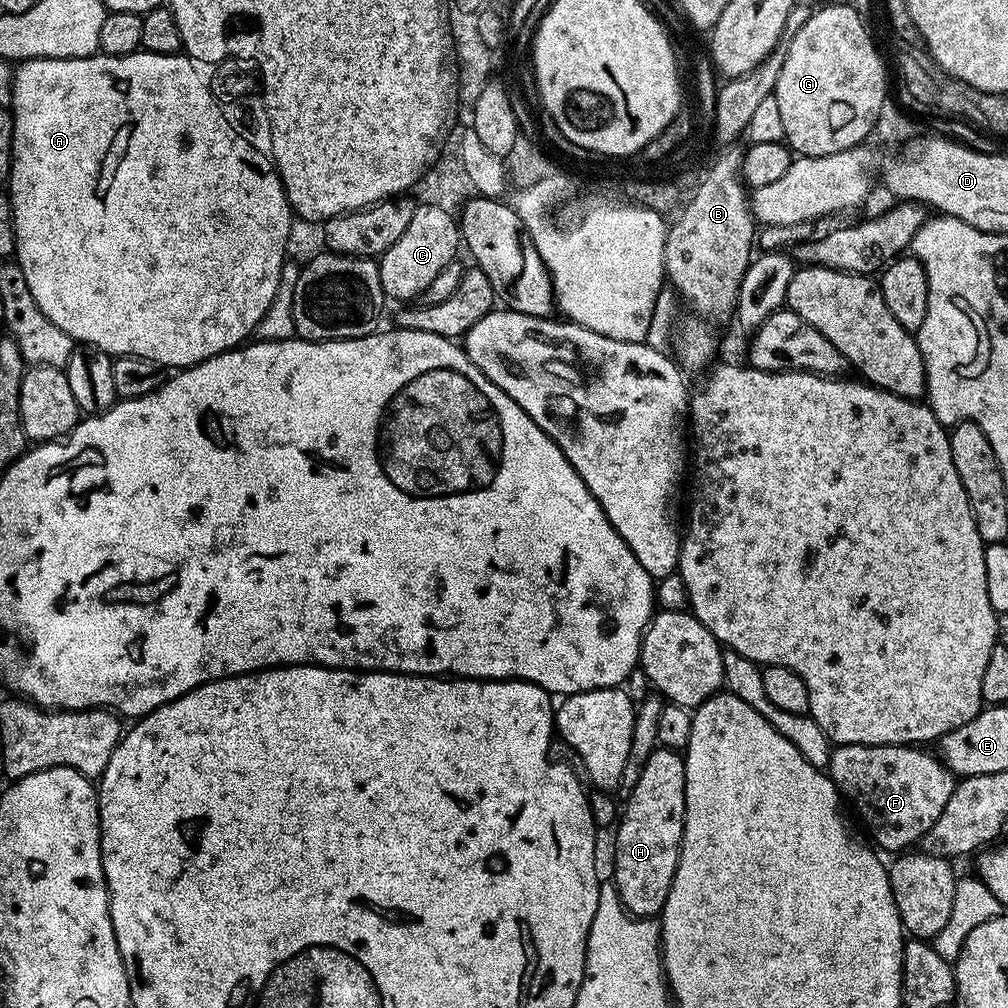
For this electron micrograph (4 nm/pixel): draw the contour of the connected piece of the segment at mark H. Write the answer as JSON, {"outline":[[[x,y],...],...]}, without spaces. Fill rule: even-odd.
{"outline":[[[657,747],[646,758],[638,786],[623,801],[616,832],[614,883],[624,909],[633,916],[659,917],[666,906],[680,857],[686,814],[684,757],[671,748]]]}

